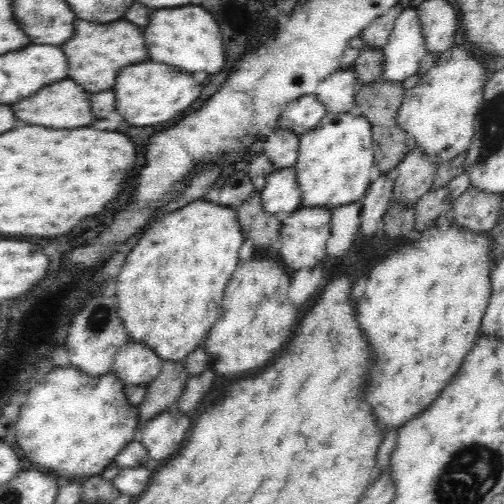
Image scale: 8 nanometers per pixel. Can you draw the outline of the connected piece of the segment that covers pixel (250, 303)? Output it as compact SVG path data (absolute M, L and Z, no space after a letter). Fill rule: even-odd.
M255 253L252 260L240 260L232 282L226 288L224 294L224 304L222 304L222 312L220 318L216 320L216 324L208 331L206 338L202 342L202 347L208 355L207 368L216 372L217 376L238 376L242 372L252 372L264 366L264 362L272 360L276 356L276 352L284 346L286 338L290 336L294 324L296 324L296 316L298 316L298 308L288 302L288 284L290 284L291 272L284 267L284 263L277 256L271 253Z

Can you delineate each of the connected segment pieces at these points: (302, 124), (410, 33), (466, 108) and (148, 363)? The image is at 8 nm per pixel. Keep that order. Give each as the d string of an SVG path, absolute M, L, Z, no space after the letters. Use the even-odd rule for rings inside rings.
M315 94L302 96L296 102L285 106L278 120L278 129L292 130L300 136L312 130L328 111Z
M416 8L405 9L398 16L390 38L383 47L384 65L382 67L384 67L384 72L382 72L382 79L402 83L408 76L417 73L422 58L428 52L422 31L423 27Z
M455 44L439 54L435 65L422 76L414 87L405 89L404 98L398 110L397 122L409 134L412 145L422 147L422 151L440 164L447 162L471 144L475 132L475 122L483 99L486 83L486 64L476 58L462 44Z
M130 338L116 352L111 370L124 384L147 385L158 376L162 361L152 347Z

